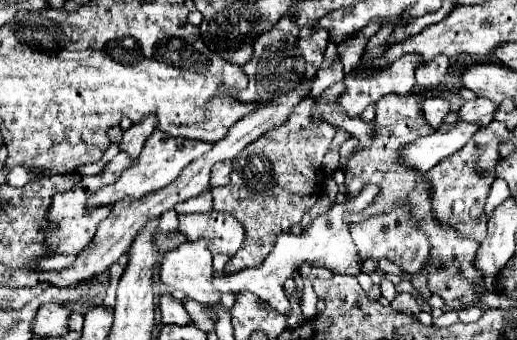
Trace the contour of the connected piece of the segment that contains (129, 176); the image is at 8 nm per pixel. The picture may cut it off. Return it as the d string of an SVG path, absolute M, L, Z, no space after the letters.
M158 129L150 135L150 139L146 141L138 163L130 169L126 169L122 173L122 177L108 185L102 187L98 193L94 193L94 197L90 197L90 205L106 205L106 203L116 203L124 197L142 197L144 193L152 193L160 187L170 185L180 171L194 159L198 159L200 155L204 155L208 149L212 149L212 143L204 143L204 141L192 141L192 139L184 139L184 137L170 137L168 133L160 133Z

